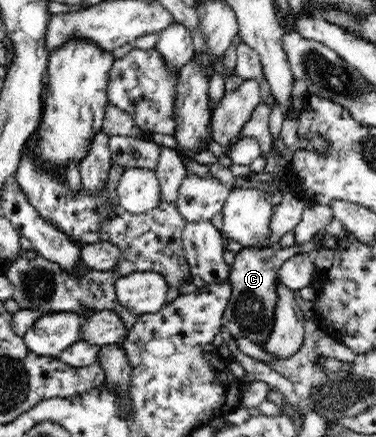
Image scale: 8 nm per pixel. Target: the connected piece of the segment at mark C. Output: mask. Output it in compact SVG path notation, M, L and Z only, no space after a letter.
M324 232L316 234L309 242L291 248L243 247L234 255L234 264L230 266L230 283L232 283L232 298L222 314L222 326L230 331L235 338L248 338L252 342L263 346L265 340L272 334L273 324L276 320L276 304L278 304L278 270L280 266L296 254L306 254L312 257L313 252L322 248L336 249L339 239L356 241L352 233L346 232L342 237L326 237Z

